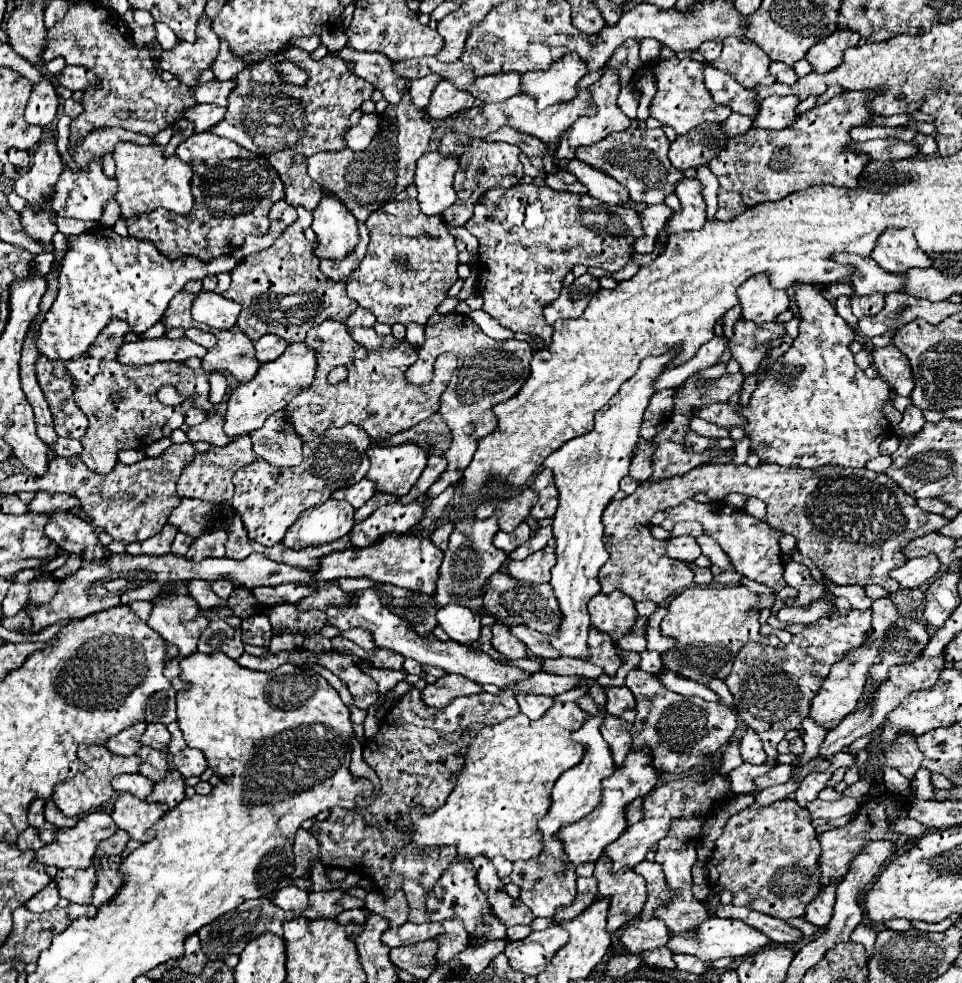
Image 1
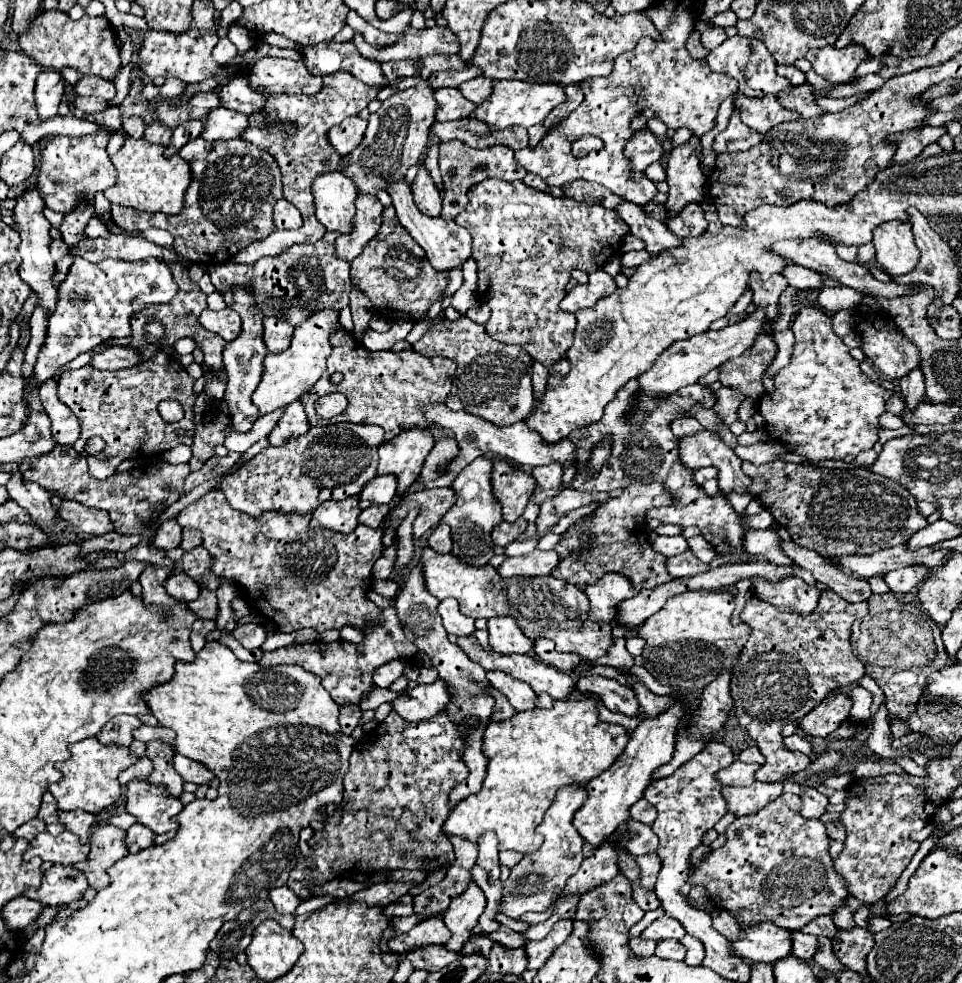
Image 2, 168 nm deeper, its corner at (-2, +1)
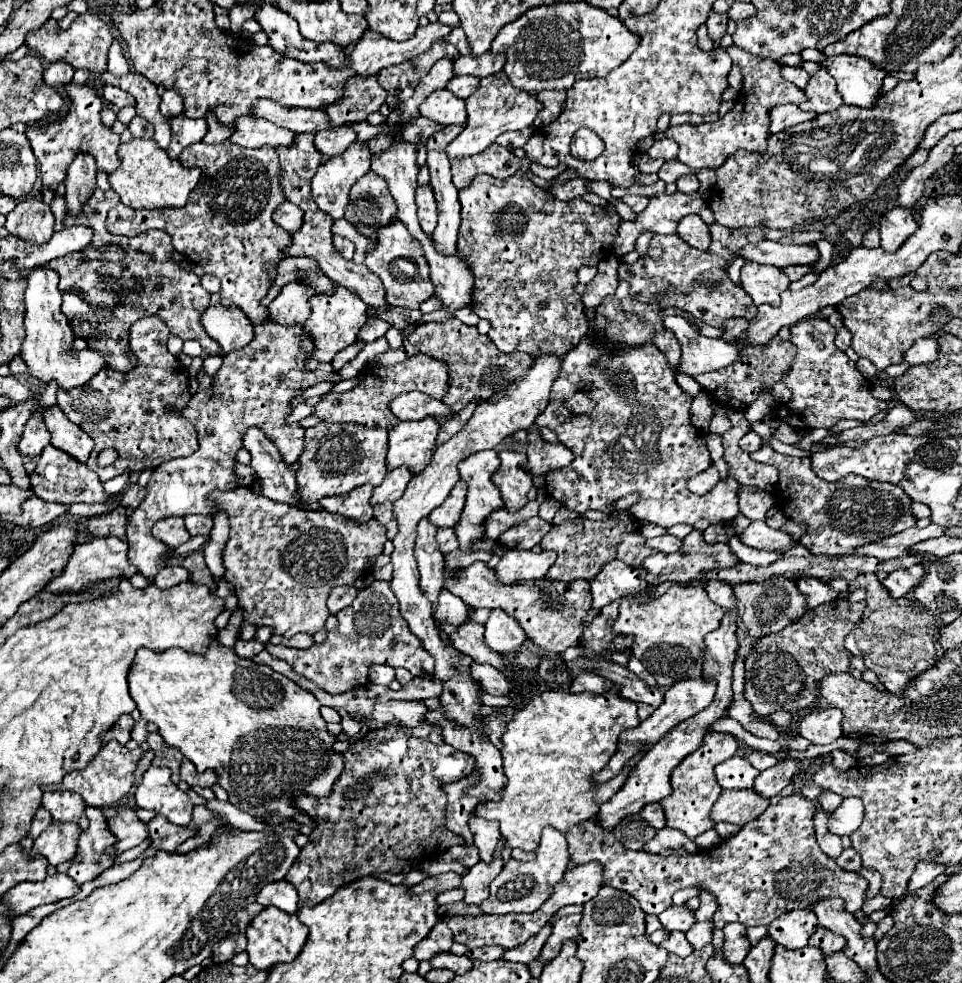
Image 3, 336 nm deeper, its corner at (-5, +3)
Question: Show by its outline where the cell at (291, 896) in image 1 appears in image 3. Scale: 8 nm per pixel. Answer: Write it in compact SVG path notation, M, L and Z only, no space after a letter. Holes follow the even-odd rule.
M277 881L277 883L267 883L259 893L257 893L257 903L261 903L263 907L275 905L281 911L287 913L295 913L297 911L297 891L291 883Z

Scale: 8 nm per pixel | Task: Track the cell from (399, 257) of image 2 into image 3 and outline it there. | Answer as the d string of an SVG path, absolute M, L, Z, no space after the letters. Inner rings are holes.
M401 221L381 227L381 231L377 233L377 247L373 249L373 253L369 253L365 265L383 281L387 303L393 307L399 305L419 309L419 305L433 295L433 283L429 281L429 263L421 251L421 245L409 235L405 223Z

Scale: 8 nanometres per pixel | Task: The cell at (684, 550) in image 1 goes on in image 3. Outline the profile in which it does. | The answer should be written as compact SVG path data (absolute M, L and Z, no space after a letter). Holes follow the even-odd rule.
M665 533L661 537L655 537L655 539L647 539L647 545L655 551L661 551L661 553L675 553L681 549L681 539Z

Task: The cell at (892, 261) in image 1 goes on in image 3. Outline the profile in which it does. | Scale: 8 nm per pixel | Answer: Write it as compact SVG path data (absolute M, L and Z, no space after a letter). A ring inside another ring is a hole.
M893 207L879 219L881 247L885 251L897 251L917 229L917 221L911 209Z

